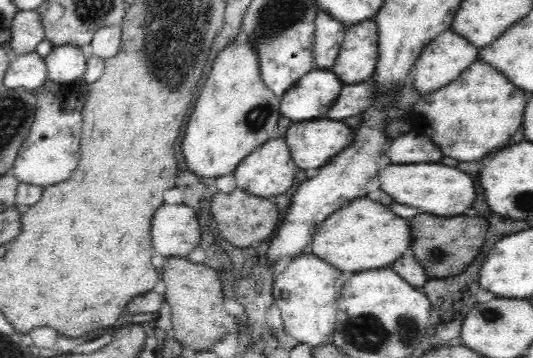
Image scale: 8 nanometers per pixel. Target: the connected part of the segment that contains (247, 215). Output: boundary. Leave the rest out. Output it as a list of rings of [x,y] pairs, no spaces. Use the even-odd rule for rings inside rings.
[[[236,188],[229,194],[217,191],[212,196],[212,217],[216,222],[221,237],[228,243],[236,247],[250,247],[252,243],[261,243],[265,239],[271,238],[282,219],[278,206],[274,204],[272,198],[261,198],[254,196],[242,188]]]

